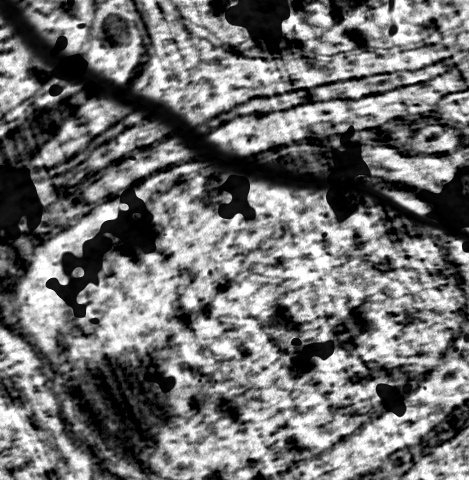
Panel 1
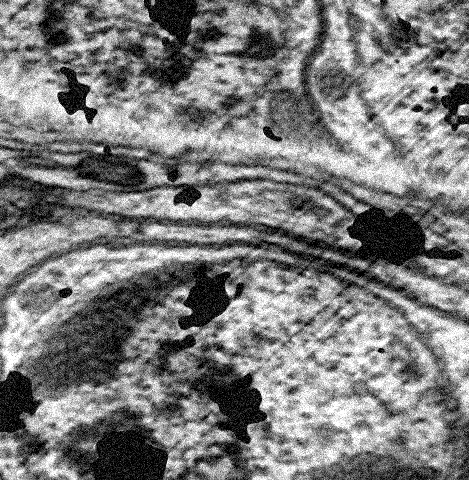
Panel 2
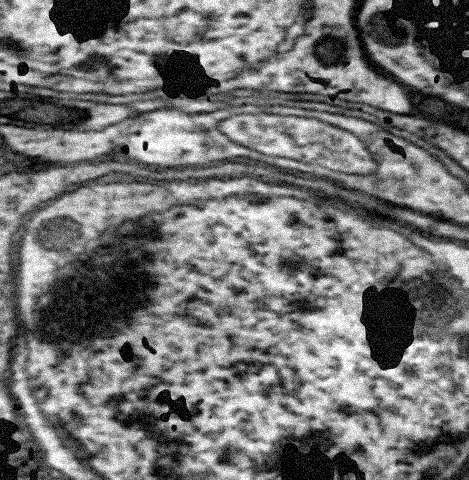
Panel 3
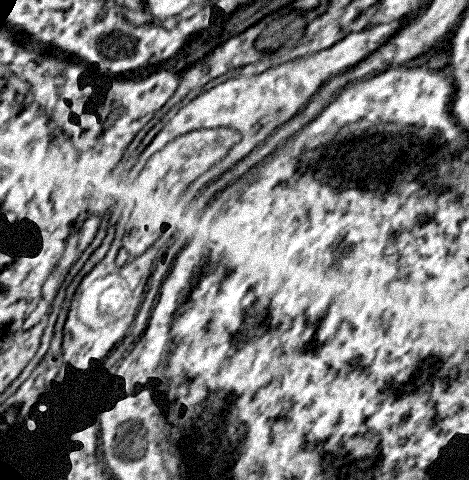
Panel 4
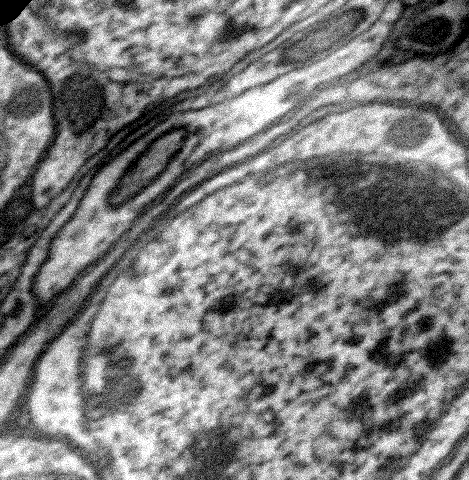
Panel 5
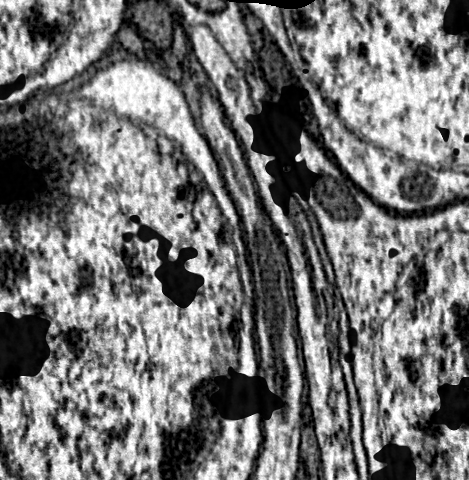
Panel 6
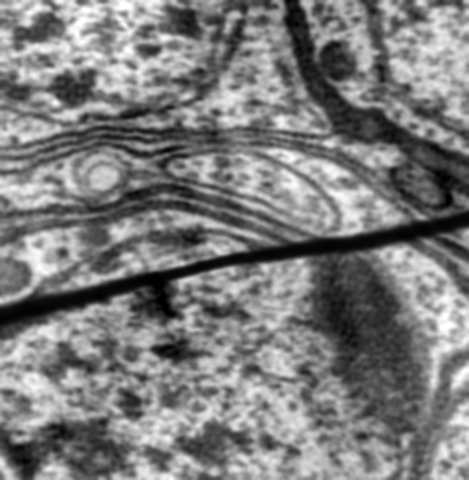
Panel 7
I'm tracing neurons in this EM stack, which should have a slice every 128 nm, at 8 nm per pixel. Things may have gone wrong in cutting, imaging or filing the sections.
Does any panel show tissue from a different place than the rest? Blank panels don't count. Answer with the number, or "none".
none

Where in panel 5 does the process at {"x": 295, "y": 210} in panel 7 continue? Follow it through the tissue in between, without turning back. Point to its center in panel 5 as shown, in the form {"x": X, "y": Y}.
{"x": 151, "y": 164}

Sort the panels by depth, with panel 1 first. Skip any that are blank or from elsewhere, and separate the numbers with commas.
1, 6, 2, 5, 3, 4, 7

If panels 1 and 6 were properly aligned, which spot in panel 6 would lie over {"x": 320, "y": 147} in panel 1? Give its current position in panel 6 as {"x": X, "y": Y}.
{"x": 295, "y": 393}

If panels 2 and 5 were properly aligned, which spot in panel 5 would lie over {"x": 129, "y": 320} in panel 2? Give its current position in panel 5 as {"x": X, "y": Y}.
{"x": 339, "y": 200}

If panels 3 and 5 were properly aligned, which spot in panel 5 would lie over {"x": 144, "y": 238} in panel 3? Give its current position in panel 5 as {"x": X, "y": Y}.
{"x": 331, "y": 173}

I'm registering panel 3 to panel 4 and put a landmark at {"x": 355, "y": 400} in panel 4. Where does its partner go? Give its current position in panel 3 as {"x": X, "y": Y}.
{"x": 209, "y": 398}

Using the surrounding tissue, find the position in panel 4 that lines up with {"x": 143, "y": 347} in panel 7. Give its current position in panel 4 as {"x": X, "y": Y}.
{"x": 296, "y": 372}

